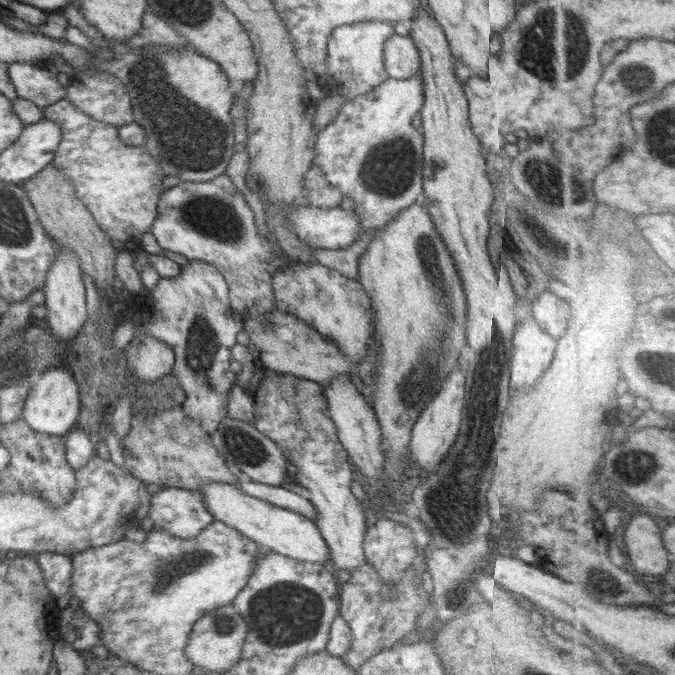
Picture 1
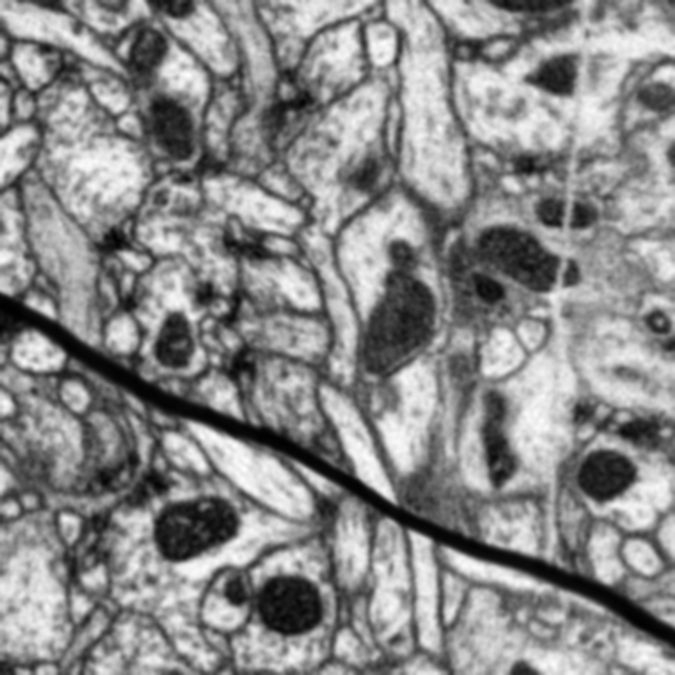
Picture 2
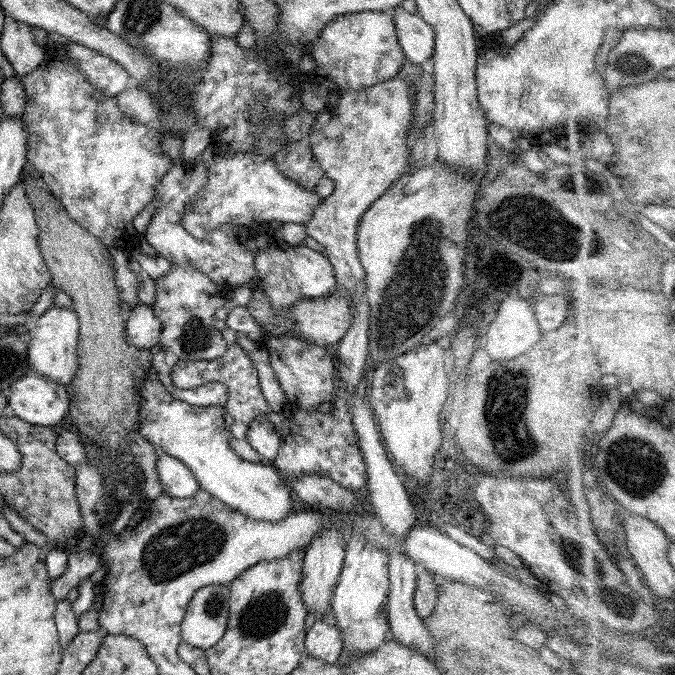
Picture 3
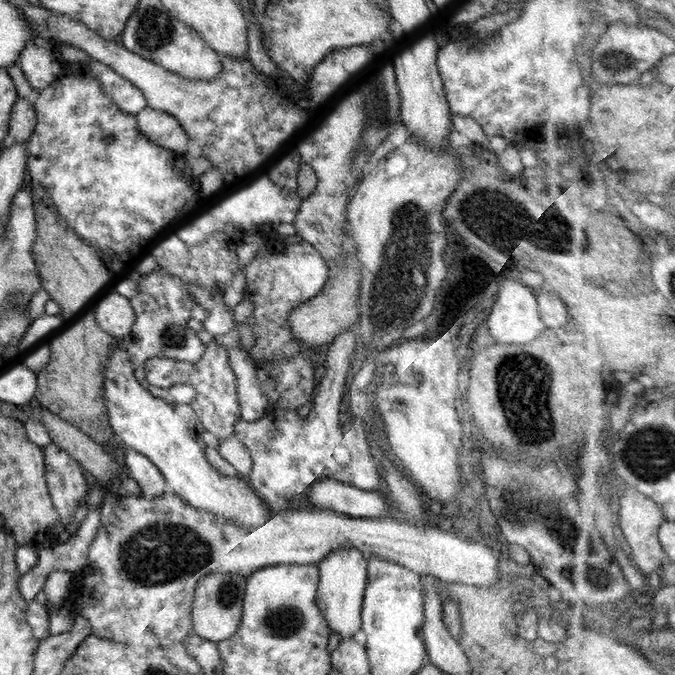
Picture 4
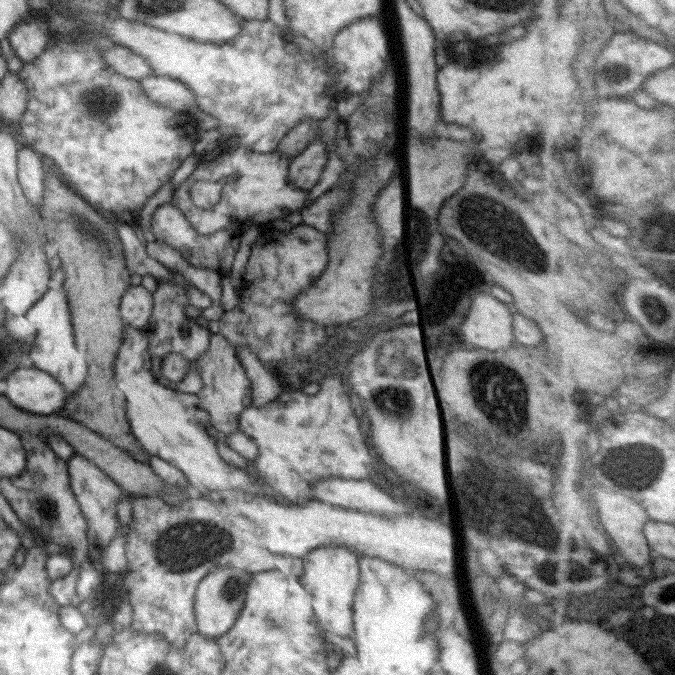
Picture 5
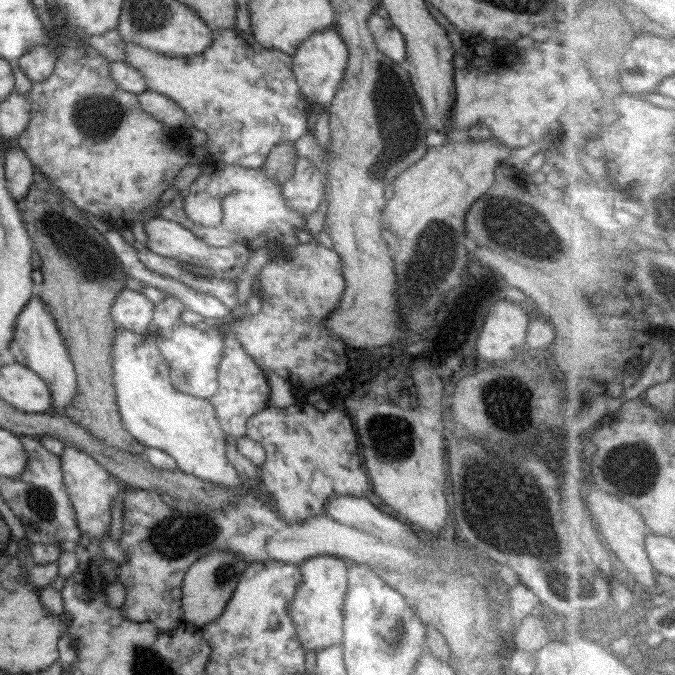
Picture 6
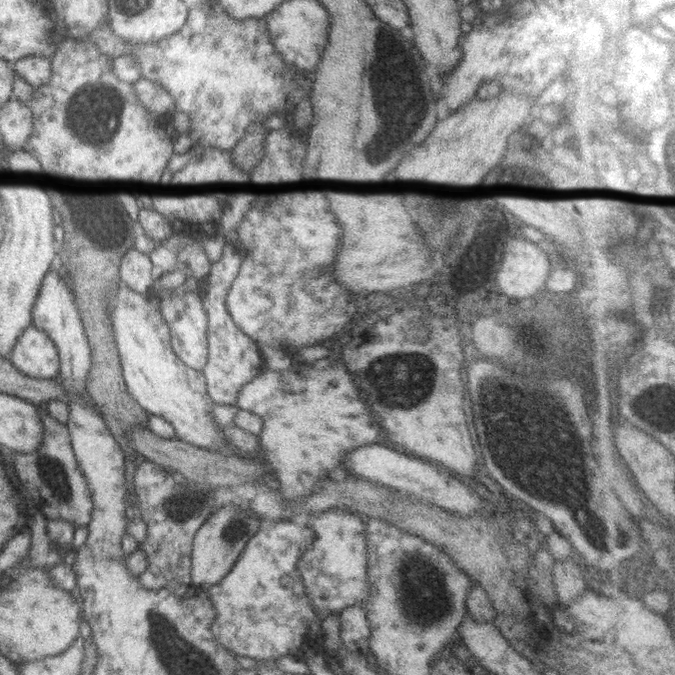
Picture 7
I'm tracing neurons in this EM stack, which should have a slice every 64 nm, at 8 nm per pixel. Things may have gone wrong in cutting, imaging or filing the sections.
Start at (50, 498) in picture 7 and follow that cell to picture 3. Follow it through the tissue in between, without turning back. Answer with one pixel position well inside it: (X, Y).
(42, 489)

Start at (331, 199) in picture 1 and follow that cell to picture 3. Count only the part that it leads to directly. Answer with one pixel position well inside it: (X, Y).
(295, 159)

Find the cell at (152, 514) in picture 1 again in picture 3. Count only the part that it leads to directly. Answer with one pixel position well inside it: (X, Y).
(178, 481)

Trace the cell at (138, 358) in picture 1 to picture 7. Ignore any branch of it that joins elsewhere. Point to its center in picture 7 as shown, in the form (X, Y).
(138, 272)

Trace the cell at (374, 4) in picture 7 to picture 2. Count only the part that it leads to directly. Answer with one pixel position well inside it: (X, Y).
(382, 43)

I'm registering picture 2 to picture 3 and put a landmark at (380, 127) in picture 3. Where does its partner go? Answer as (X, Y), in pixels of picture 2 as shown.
(349, 139)

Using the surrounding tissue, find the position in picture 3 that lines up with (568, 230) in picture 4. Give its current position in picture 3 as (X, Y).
(577, 234)

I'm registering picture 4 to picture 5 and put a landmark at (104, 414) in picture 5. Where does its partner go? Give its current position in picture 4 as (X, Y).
(77, 403)

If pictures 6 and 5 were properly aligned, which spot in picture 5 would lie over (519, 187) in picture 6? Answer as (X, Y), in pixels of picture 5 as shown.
(494, 185)

